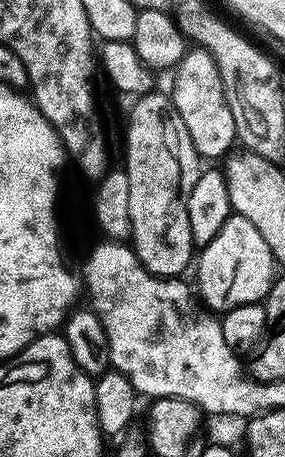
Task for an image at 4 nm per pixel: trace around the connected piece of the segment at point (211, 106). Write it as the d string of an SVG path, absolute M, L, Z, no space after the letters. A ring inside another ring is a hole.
M190 48L181 62L172 70L173 106L179 111L179 119L187 126L187 135L195 143L195 151L203 159L209 157L224 158L234 148L237 141L235 118L231 116L231 107L225 102L223 79L219 79L219 67L206 49Z

